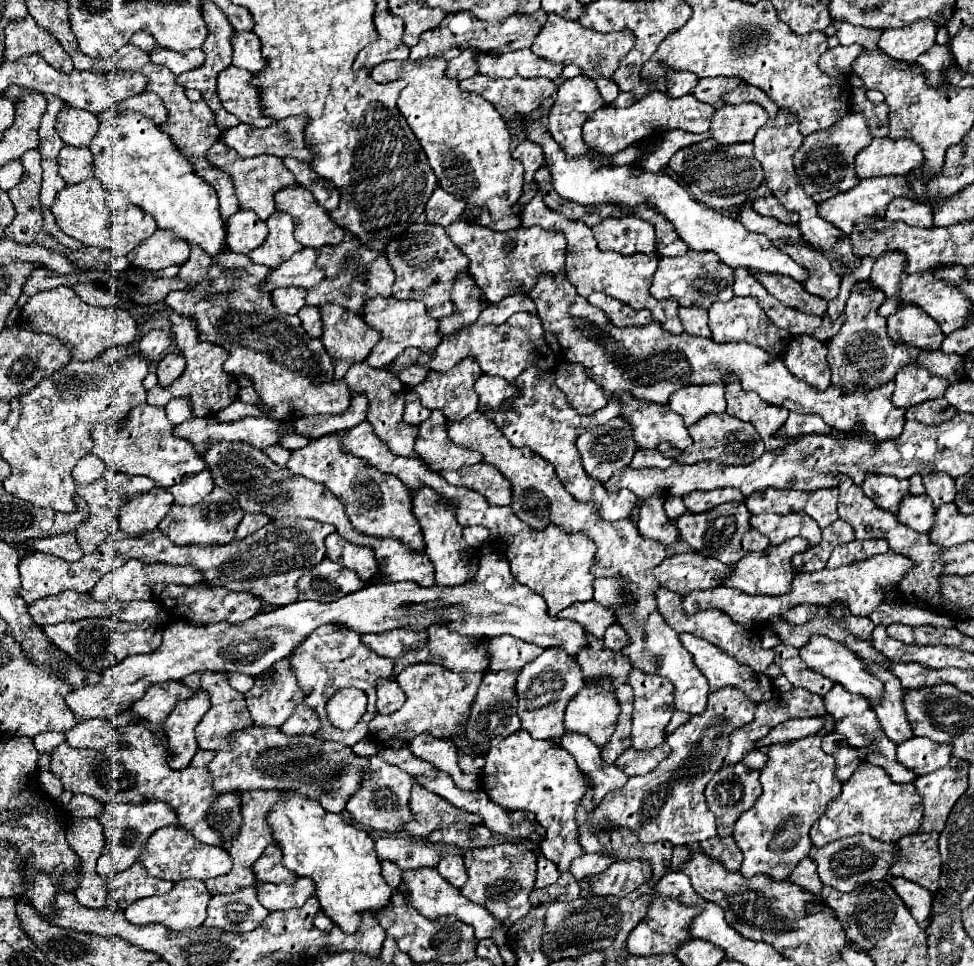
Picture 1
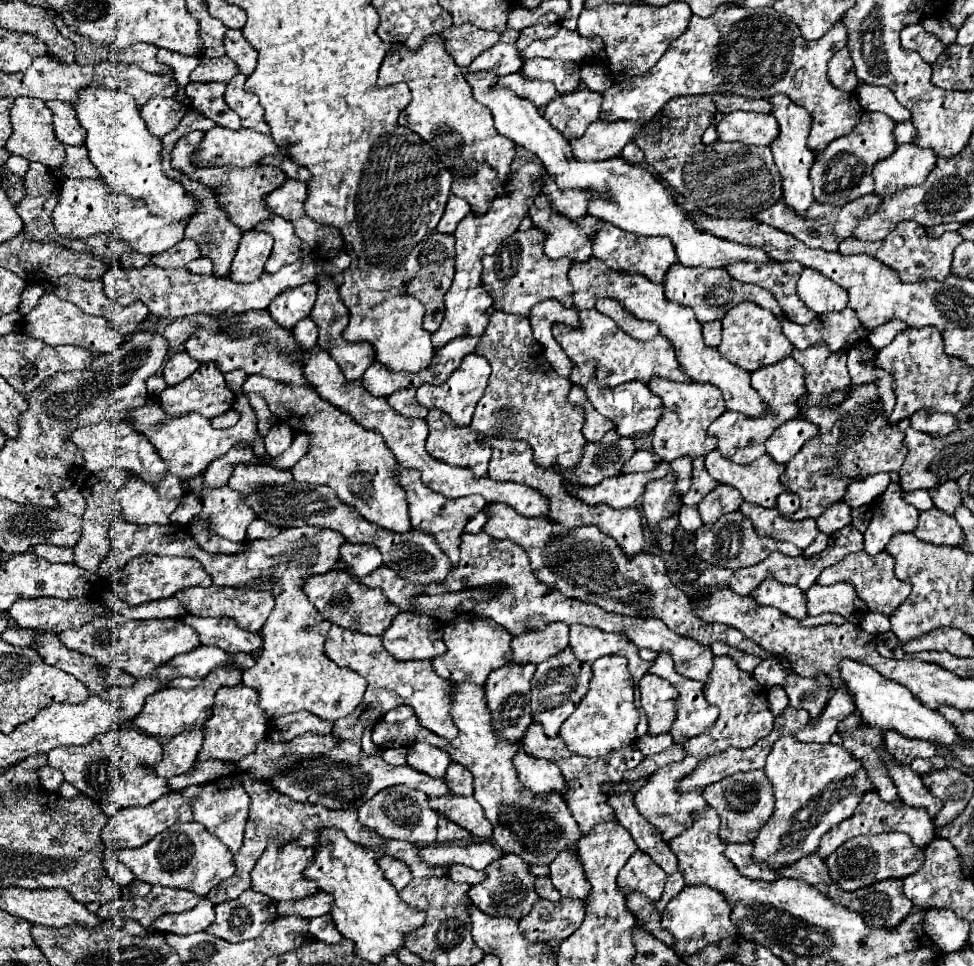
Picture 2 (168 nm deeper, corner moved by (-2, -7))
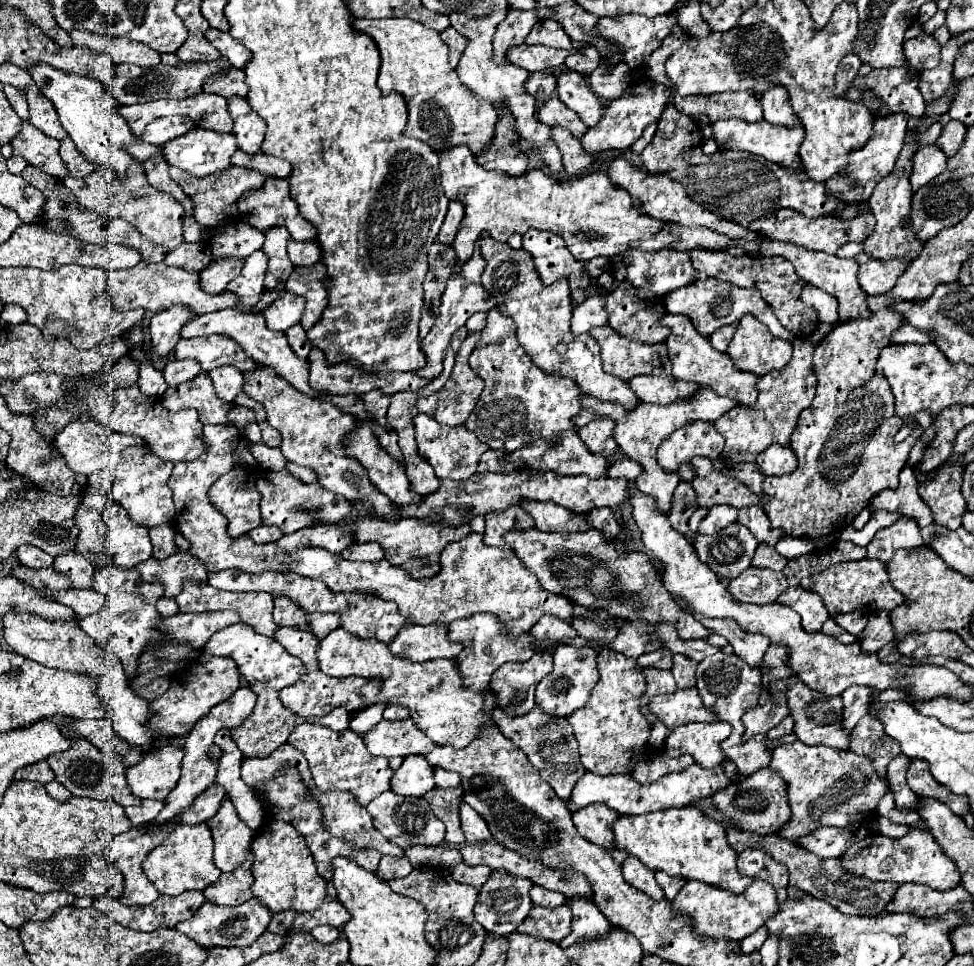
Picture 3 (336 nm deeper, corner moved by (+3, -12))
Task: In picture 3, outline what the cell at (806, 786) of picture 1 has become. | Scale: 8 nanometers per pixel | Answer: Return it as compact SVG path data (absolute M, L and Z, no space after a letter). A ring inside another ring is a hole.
M801 741L777 745L773 749L769 769L779 773L789 783L789 805L793 817L779 829L781 837L789 841L809 835L821 825L847 827L855 821L865 821L875 811L879 799L889 791L887 781L877 777L871 759L853 751L839 751L825 745L809 747Z

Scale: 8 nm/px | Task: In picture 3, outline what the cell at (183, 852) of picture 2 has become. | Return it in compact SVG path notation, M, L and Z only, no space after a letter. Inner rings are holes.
M207 823L199 825L179 825L175 831L159 845L143 863L143 873L151 883L155 883L161 895L179 895L189 889L205 889L207 885L215 883L221 871L213 863L213 841Z

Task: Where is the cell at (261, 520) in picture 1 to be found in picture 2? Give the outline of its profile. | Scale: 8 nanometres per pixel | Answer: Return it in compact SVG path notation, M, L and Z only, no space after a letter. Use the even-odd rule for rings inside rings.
M256 518L250 526L248 526L248 540L256 540L256 538L274 538L280 532L280 528Z

